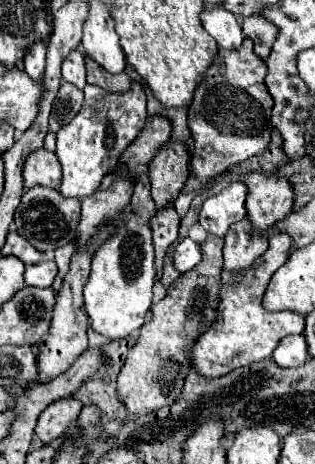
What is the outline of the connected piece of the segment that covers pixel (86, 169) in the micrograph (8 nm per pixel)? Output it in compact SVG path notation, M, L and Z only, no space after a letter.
M131 81L131 89L125 93L103 91L101 87L87 85L83 89L85 101L81 111L57 131L57 157L63 167L63 181L59 191L65 197L87 197L91 195L101 179L115 169L119 155L143 129L147 115L147 95L139 81Z

